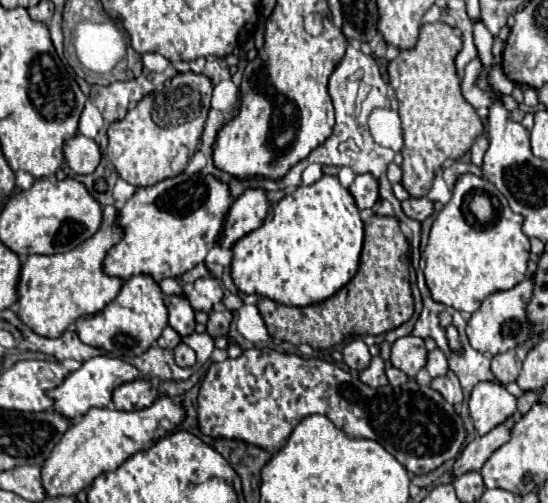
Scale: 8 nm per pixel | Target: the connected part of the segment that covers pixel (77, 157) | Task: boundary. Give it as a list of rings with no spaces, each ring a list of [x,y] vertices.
[[[76,134],[64,142],[64,158],[76,174],[92,174],[100,164],[100,148],[94,140]]]

